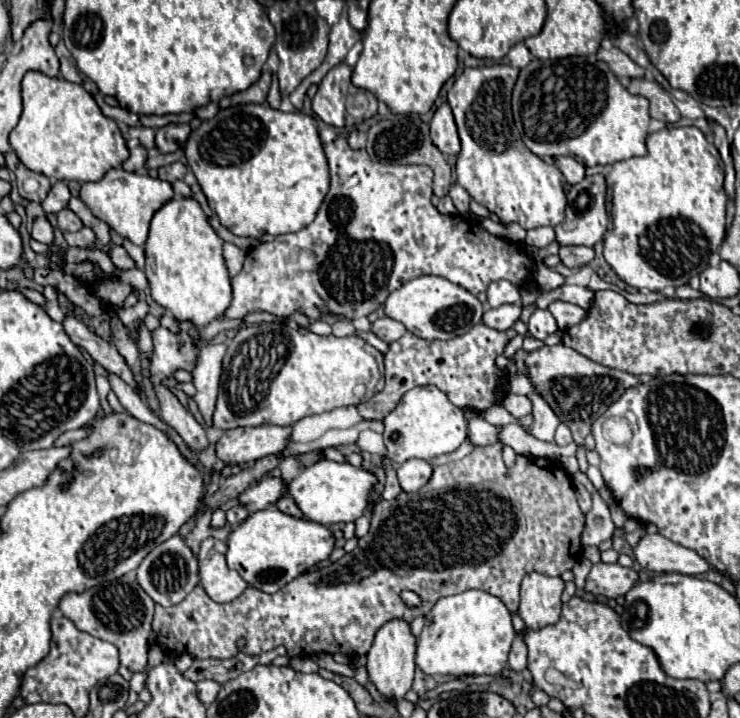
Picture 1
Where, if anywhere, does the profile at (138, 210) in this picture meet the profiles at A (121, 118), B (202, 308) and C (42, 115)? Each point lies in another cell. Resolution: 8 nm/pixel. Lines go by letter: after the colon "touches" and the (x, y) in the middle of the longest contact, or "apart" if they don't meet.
A: apart
B: touches (153, 216)
C: touches (102, 177)

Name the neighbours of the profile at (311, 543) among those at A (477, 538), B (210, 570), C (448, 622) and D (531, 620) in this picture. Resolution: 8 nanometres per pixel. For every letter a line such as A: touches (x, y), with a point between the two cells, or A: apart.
A: touches (280, 587)
B: touches (231, 568)
C: apart
D: apart

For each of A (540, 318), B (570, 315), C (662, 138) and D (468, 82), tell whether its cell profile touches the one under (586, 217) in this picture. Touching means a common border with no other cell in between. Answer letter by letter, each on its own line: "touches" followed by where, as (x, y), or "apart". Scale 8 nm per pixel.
A: apart
B: apart
C: touches (606, 193)
D: touches (565, 208)

